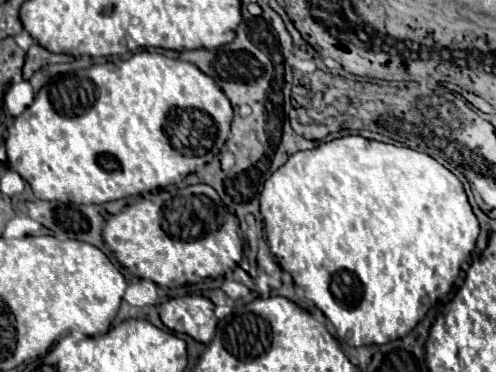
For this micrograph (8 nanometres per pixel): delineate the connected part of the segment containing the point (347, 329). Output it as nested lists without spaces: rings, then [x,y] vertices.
[[[360,135],[332,139],[310,151],[294,153],[264,183],[264,189],[260,193],[260,213],[264,217],[264,229],[266,229],[266,239],[268,239],[270,251],[276,255],[280,267],[292,275],[294,283],[304,291],[304,295],[310,301],[314,301],[314,305],[332,321],[338,337],[352,347],[362,347],[362,345],[372,345],[372,343],[382,345],[392,339],[400,339],[408,331],[412,331],[416,327],[416,323],[428,313],[428,309],[442,295],[450,293],[450,289],[462,269],[470,267],[472,249],[476,245],[478,231],[480,231],[478,219],[468,203],[464,187],[452,171],[448,171],[444,165],[440,165],[436,159],[432,159],[426,153],[418,153],[418,151],[414,151],[410,147],[402,147],[402,145],[390,145],[390,143],[366,139]]]

